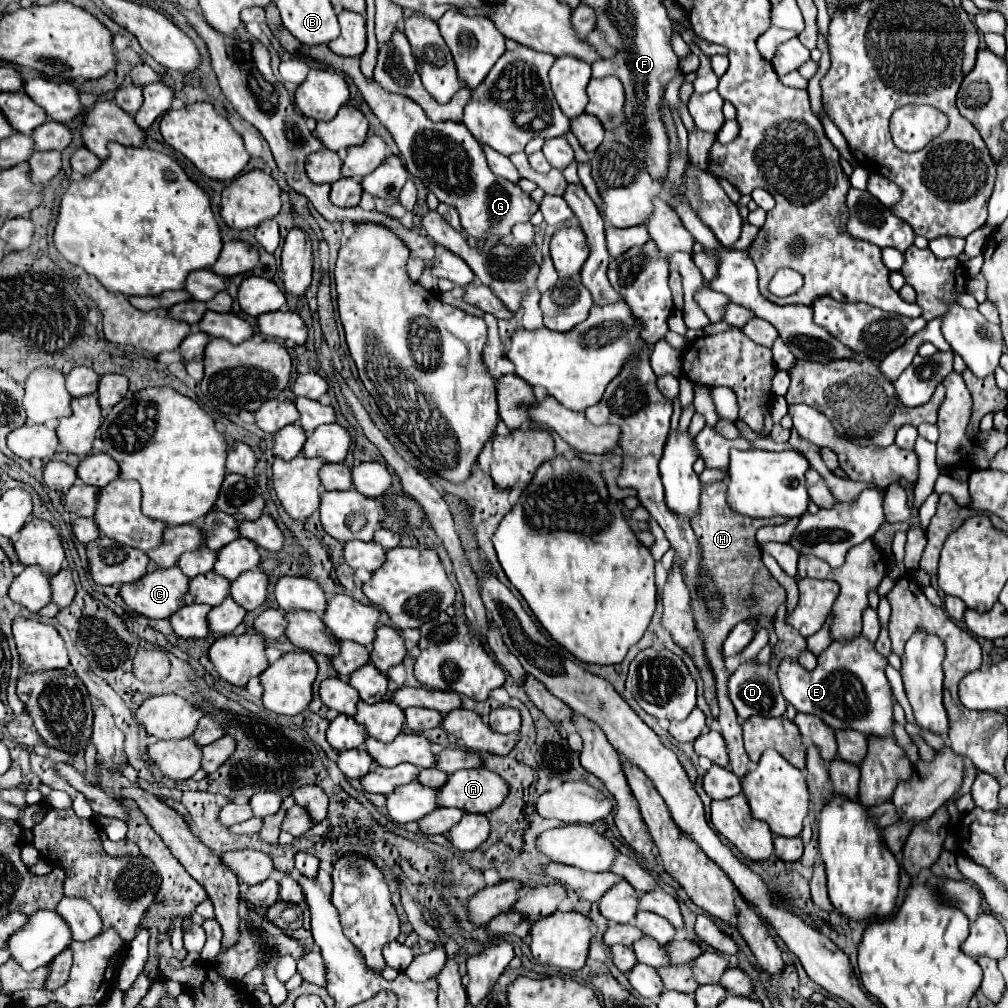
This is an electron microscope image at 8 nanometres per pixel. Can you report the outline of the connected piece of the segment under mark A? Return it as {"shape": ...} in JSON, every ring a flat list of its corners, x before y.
{"shape":[[461,769,449,775,447,785,437,789,439,807,457,807,467,813,489,813,507,797,507,783,489,769]]}

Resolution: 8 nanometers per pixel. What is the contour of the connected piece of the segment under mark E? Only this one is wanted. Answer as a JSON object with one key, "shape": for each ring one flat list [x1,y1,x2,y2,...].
{"shape":[[863,637,851,643,831,643,821,655,813,671,805,671,799,663,783,659,779,665,781,691,787,703,799,713,815,715,833,731,853,729,865,737,893,737,893,705,897,703,885,677,887,659]]}

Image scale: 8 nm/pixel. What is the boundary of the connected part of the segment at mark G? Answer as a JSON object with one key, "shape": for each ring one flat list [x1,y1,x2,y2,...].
{"shape":[[303,45,301,51,321,61,325,59,327,65,347,73,355,81,365,103,379,117,379,121,387,127,393,141,397,143,407,171,417,181,423,181,423,185,441,203,455,205,461,217,463,233,471,241,475,243,487,241,493,233,493,237,497,237,499,243,505,243,507,235,511,233,511,227,515,223,527,223,531,215,539,209,539,205,531,199,529,193,521,191,515,183,491,173,481,145,475,141,475,137,469,133,469,129,463,123,431,121,423,113,423,109,411,99,407,99,405,95,387,93,375,79,367,79,359,69,357,57,337,57,327,47,305,47]]}

